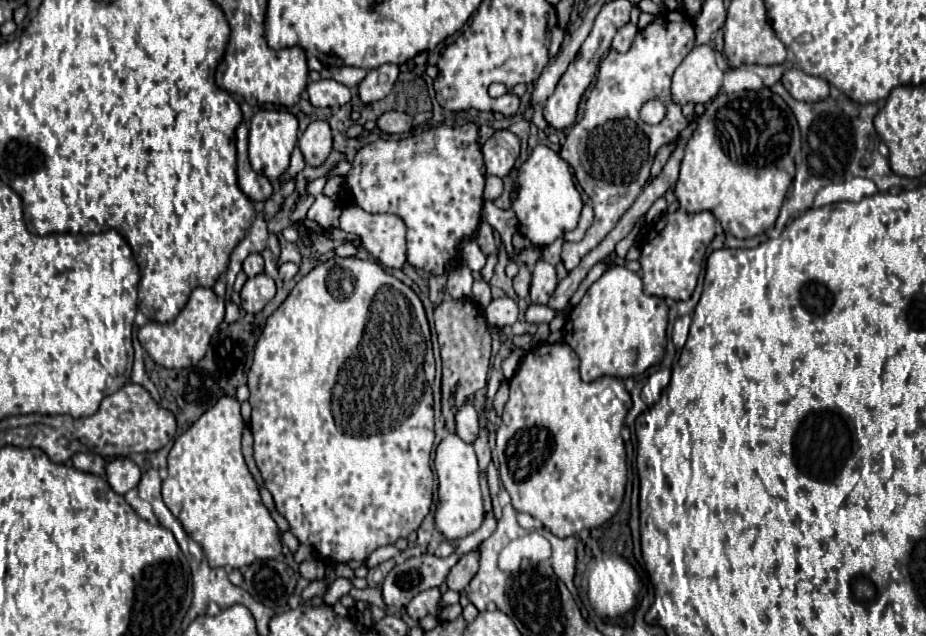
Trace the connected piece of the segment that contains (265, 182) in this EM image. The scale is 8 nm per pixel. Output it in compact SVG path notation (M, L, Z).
M240 124L236 130L236 148L238 148L238 186L252 202L266 202L272 194L272 184L266 176L260 176L252 170L248 162L248 128Z

